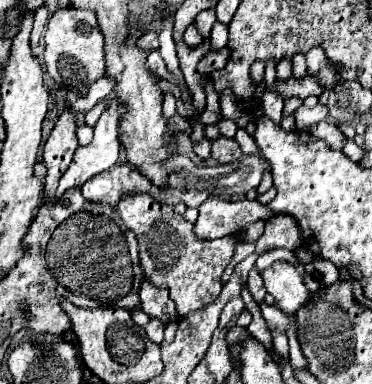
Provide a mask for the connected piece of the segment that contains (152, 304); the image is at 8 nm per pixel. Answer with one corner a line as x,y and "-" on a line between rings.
142,282
140,288
140,300
142,300
142,310
150,316
160,320
164,326
168,322
176,322
178,314
176,314
176,306
172,304
172,300
168,298
168,292
164,288
154,288
148,282

